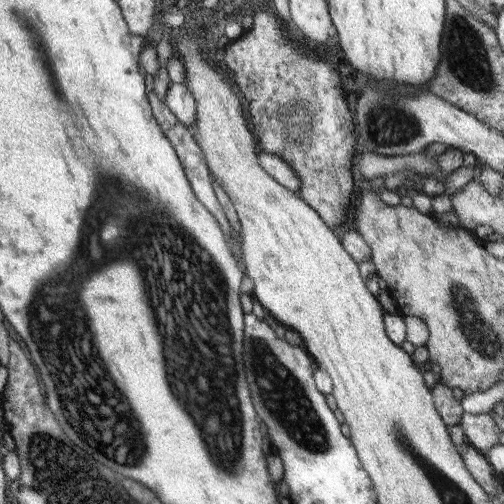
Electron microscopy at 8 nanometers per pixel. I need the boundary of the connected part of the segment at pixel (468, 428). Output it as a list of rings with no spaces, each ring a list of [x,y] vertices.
[[[464,412],[461,426],[464,434],[470,440],[470,445],[476,447],[482,454],[486,454],[488,449],[500,443],[499,438],[502,430],[496,424],[494,412],[488,412],[486,415]]]

